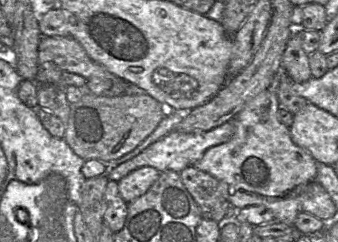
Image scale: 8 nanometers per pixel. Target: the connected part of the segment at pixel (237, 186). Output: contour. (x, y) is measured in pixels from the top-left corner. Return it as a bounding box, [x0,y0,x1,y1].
[193,88,318,225]

